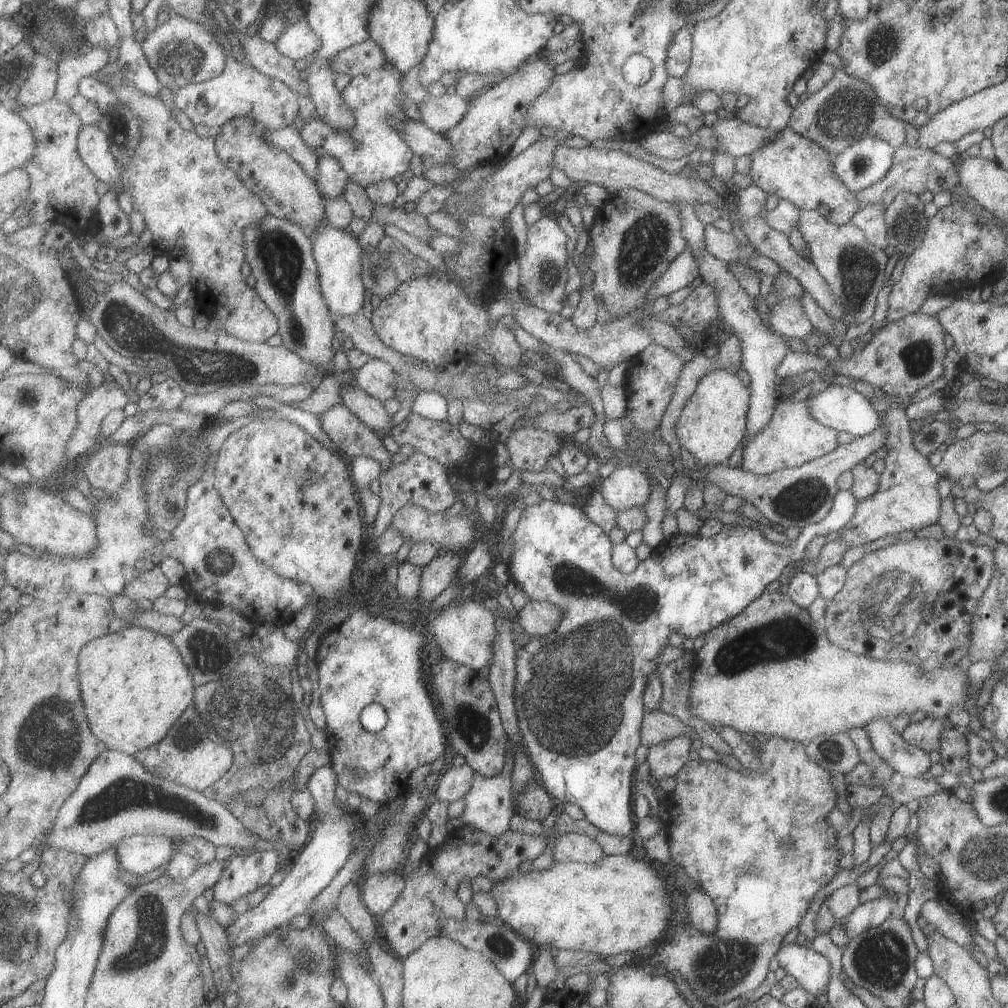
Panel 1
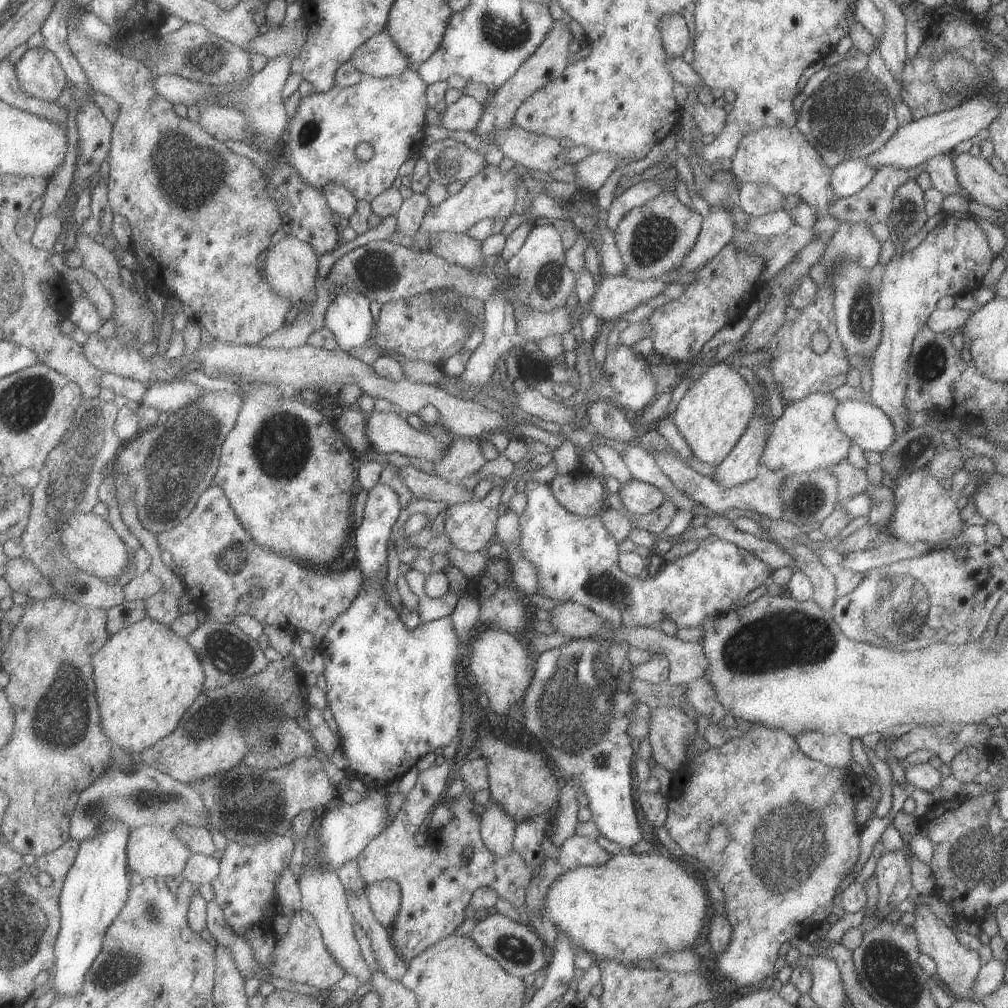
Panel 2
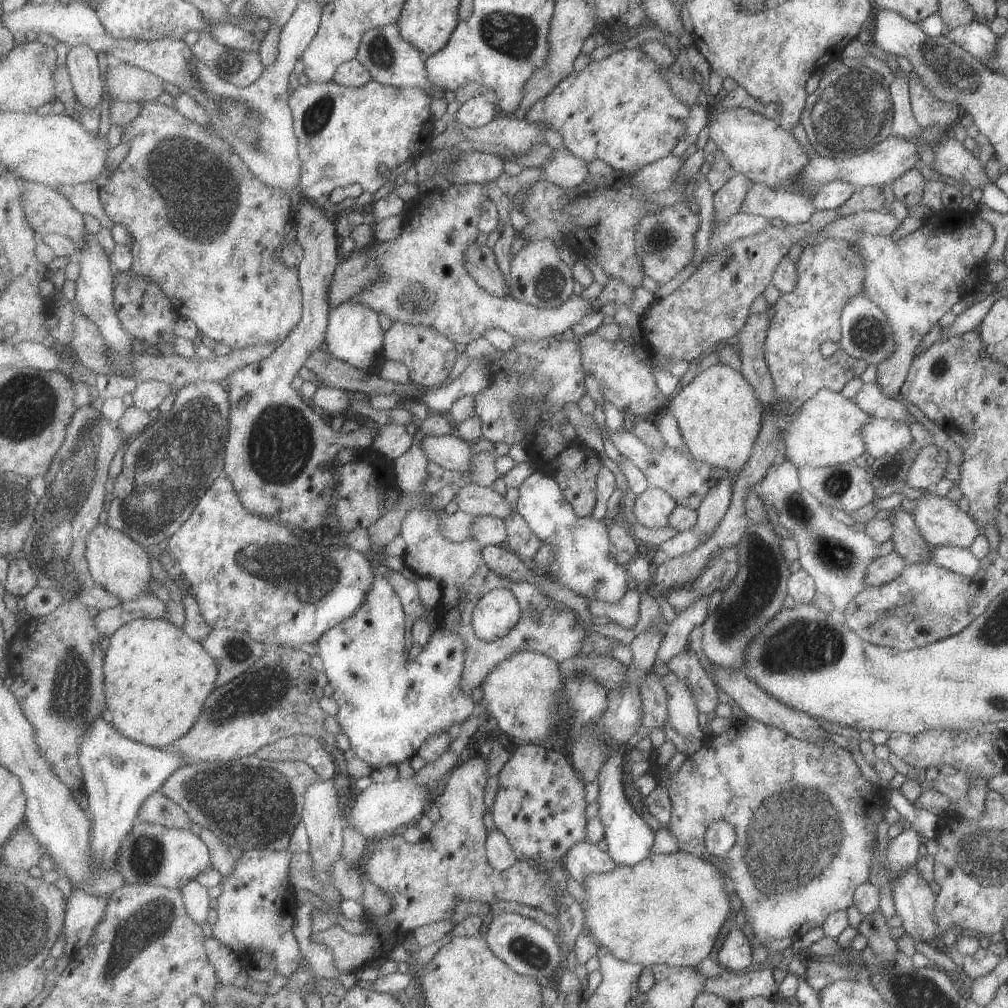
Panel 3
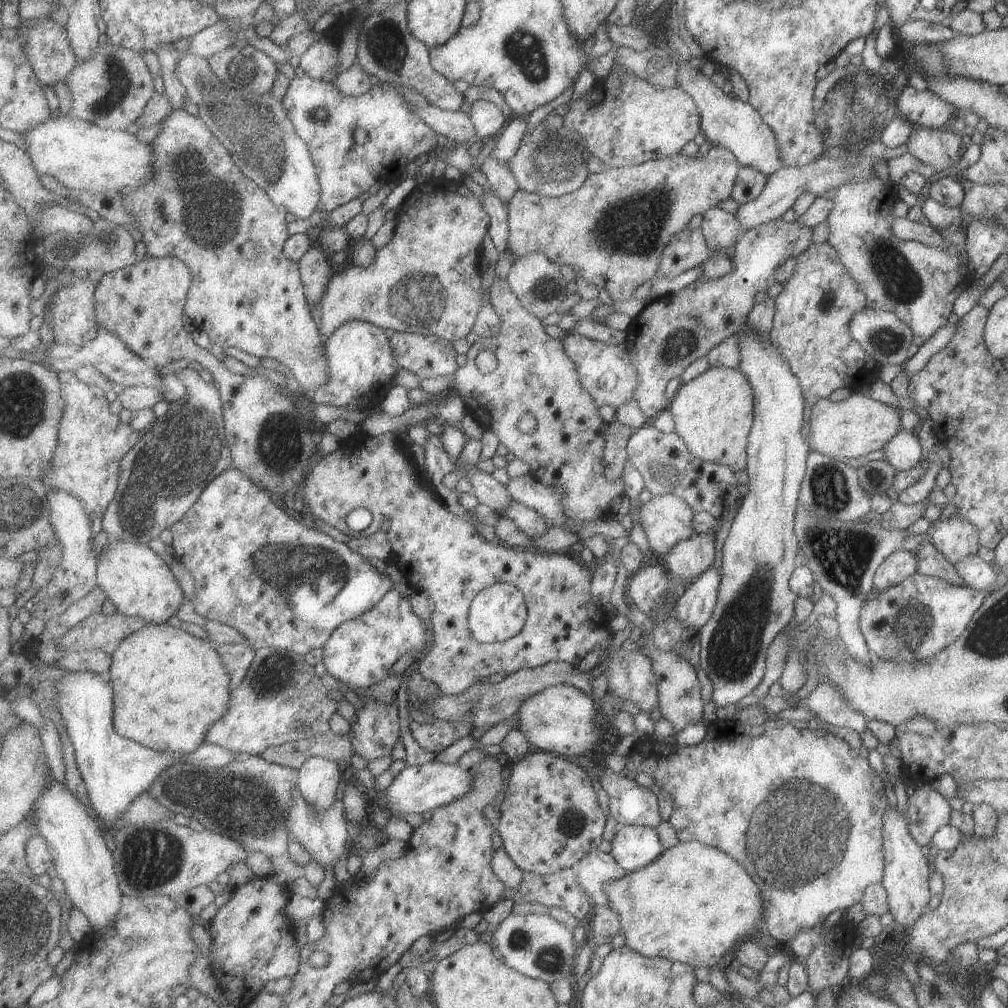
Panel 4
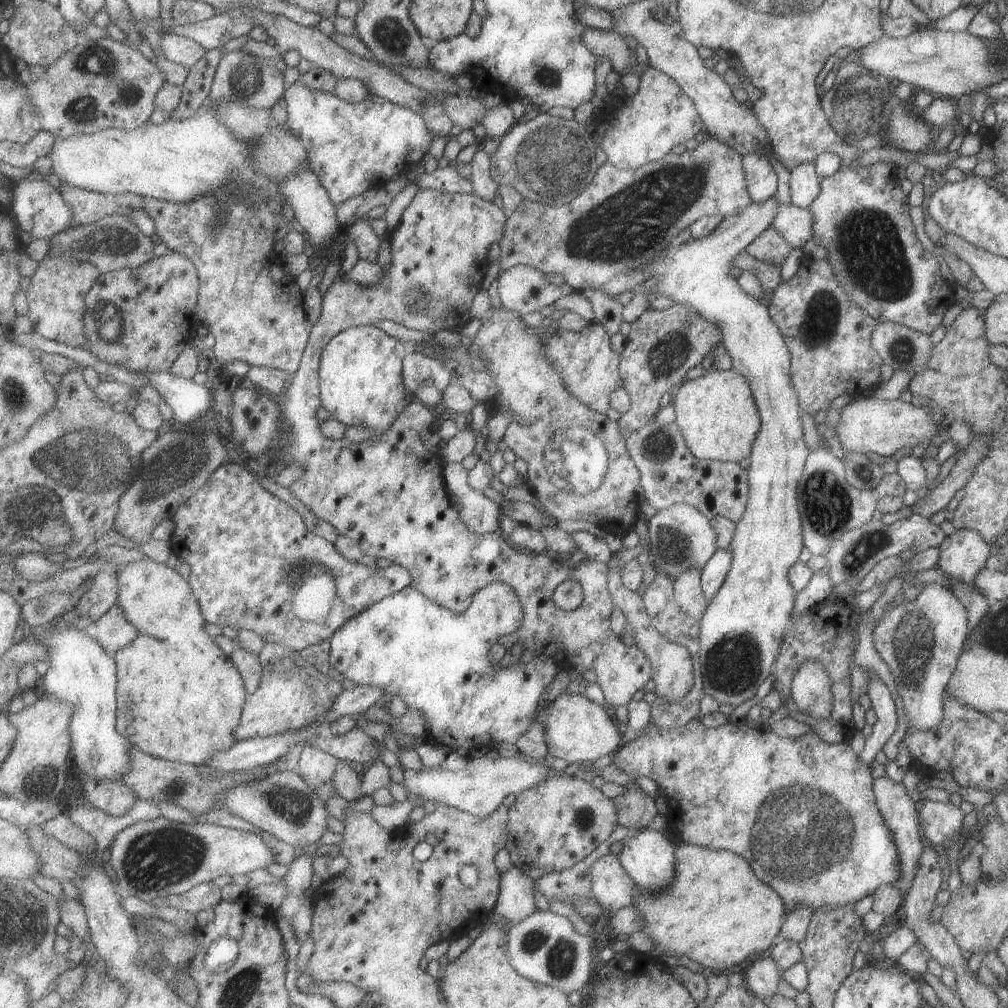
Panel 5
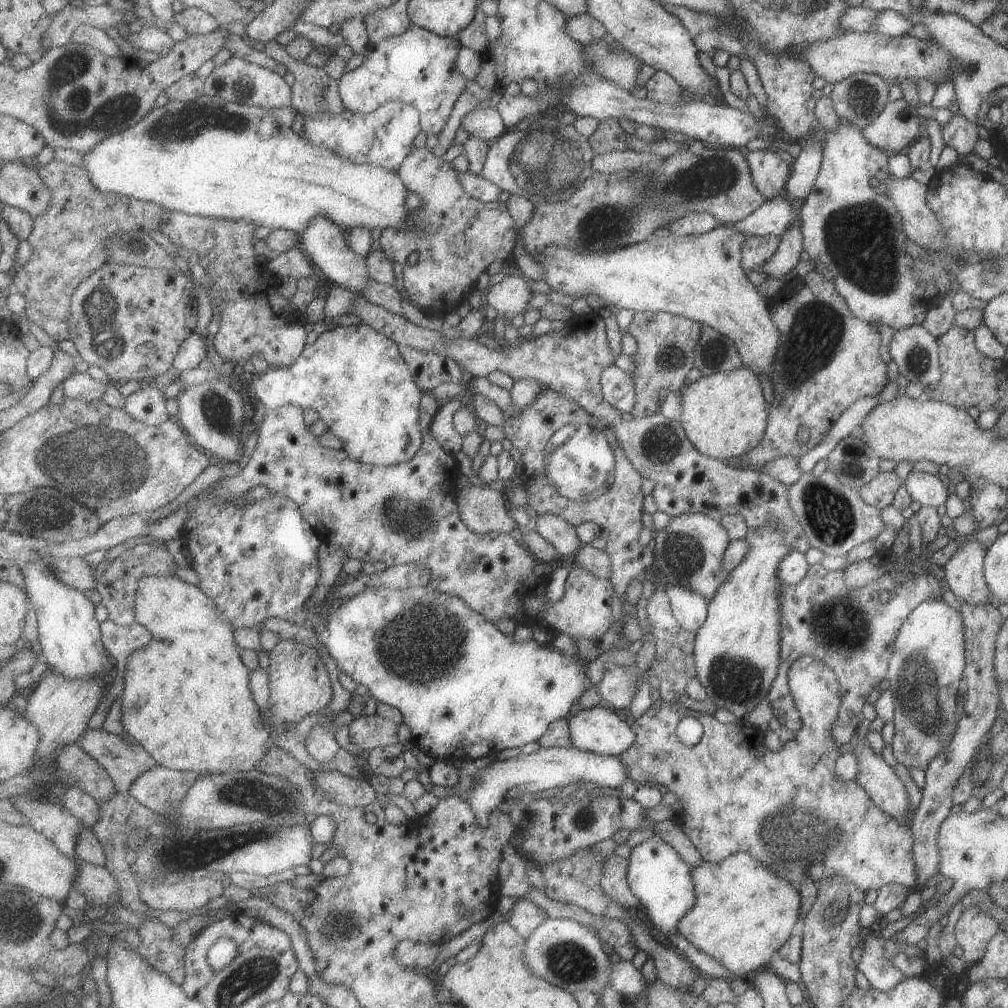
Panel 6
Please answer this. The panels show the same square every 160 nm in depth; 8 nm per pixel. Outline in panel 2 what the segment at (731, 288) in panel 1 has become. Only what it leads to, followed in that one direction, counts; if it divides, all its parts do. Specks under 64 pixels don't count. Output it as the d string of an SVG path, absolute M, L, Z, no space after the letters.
M767 391L762 396L762 407L752 410L747 427L727 457L717 466L713 480L722 488L730 488L752 480L757 473L774 418L768 413Z

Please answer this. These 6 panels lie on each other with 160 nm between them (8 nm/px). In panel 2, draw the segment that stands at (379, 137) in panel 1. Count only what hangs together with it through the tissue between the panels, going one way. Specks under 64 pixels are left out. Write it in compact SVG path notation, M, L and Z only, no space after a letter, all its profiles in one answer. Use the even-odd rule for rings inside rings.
M409 68L403 75L390 77L366 76L359 84L352 87L333 87L329 92L313 92L301 97L297 114L291 120L287 132L287 152L301 176L309 184L321 189L331 182L346 186L358 200L370 203L382 192L391 188L399 176L401 166L422 152L427 128L428 84L416 68ZM367 142L373 146L374 154L369 161L359 160L355 148Z

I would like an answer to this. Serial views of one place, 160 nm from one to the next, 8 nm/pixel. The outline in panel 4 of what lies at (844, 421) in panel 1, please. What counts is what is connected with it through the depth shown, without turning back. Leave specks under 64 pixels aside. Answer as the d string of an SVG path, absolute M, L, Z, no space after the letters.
M902 426L889 438L882 449L885 460L896 471L913 468L921 459L919 440L911 433L911 430L904 429Z

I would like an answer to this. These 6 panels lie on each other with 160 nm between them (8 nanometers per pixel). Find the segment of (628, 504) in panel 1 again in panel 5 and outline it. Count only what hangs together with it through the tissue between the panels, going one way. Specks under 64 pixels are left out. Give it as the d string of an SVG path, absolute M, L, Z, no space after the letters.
M676 503L657 511L649 518L647 528L651 563L657 571L662 571L672 580L687 568L703 570L705 562L717 550L717 534L711 528L709 519L687 504Z

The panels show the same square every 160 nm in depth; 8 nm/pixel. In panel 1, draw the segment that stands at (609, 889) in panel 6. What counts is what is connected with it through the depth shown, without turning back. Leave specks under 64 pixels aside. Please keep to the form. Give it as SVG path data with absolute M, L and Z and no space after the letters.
M563 834L553 842L553 861L557 863L595 863L604 854L594 839L585 834Z

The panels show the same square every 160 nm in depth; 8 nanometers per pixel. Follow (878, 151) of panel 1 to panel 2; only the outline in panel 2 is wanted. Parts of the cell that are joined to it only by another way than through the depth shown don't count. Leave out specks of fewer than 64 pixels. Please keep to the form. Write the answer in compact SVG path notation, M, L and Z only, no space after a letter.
M866 157L843 159L832 168L830 187L836 198L859 192L873 179L876 170L866 163Z

